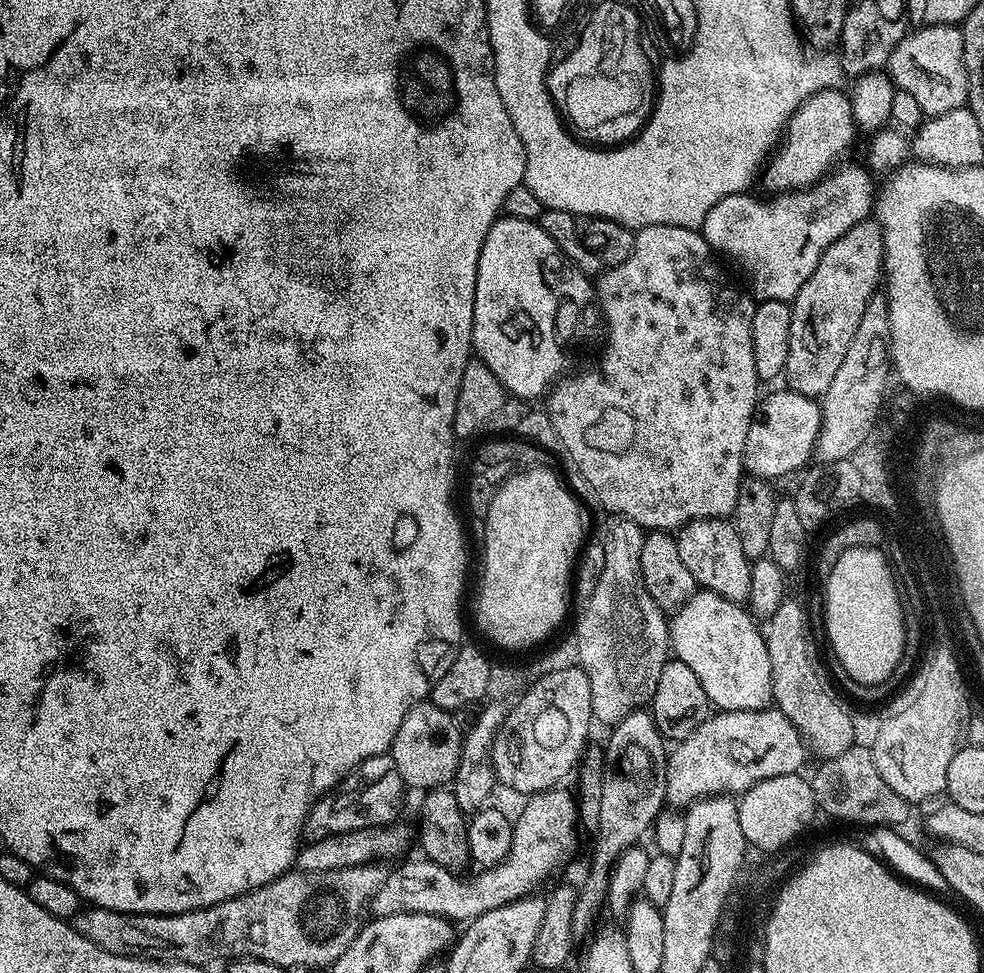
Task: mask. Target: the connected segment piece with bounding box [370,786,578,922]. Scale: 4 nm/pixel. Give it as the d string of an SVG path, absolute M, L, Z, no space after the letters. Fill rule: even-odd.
M557 786L547 792L538 792L527 801L528 805L520 812L520 817L515 817L512 825L512 841L510 854L493 868L477 871L473 880L467 880L464 874L457 874L453 869L444 868L441 864L434 863L427 858L412 860L394 872L389 871L384 877L384 884L378 894L370 901L370 908L376 916L389 916L399 912L421 912L444 916L453 922L467 922L486 914L486 910L494 910L498 906L506 906L510 902L520 900L523 896L535 893L536 888L547 876L552 876L576 852L577 823L577 797L567 792L567 787Z

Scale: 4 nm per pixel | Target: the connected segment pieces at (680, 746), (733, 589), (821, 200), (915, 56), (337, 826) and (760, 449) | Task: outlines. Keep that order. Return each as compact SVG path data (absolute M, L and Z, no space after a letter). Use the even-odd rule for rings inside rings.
M775 706L764 708L761 712L722 712L717 711L715 714L709 715L708 719L702 721L698 726L698 730L694 730L694 734L690 734L690 738L679 741L675 745L676 749L671 749L668 758L668 769L666 770L666 794L665 801L672 806L687 806L695 801L704 800L708 796L727 796L729 794L743 794L758 782L762 782L766 778L778 778L782 774L797 774L801 771L800 767L804 764L804 759L809 759L810 749L804 743L804 739L800 736L800 731L790 722L790 718L786 718L786 714L782 714L780 709Z
M727 519L691 520L679 529L675 537L682 564L690 570L701 589L718 594L727 600L747 601L750 594L750 570L752 564L742 554L738 534Z
M844 162L835 170L823 176L816 184L808 188L798 188L794 192L781 192L773 195L772 200L755 200L752 194L737 194L722 198L704 215L702 235L711 246L713 253L721 257L729 256L740 267L744 280L748 283L747 291L757 301L795 300L798 290L806 286L806 278L814 274L814 266L826 254L831 244L840 238L850 226L867 220L873 215L874 201L878 195L877 185L872 185L873 173L867 167Z
M925 24L913 27L892 47L886 72L897 88L914 94L925 117L946 114L967 105L968 75L964 61L964 43L962 31L957 25Z
M392 755L370 758L354 768L348 777L313 806L304 823L303 839L311 842L334 834L346 834L350 830L385 827L399 817L396 815L400 812L404 792L406 785L398 774L398 766L394 766Z
M783 391L772 392L757 403L750 430L746 430L744 471L769 482L776 482L779 476L788 476L791 472L799 473L813 459L820 433L819 403L811 396Z

